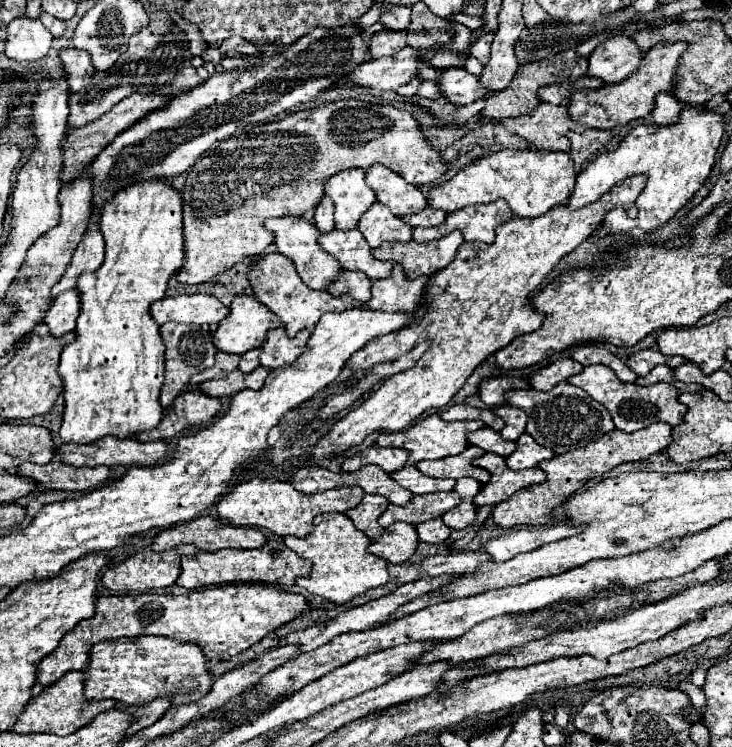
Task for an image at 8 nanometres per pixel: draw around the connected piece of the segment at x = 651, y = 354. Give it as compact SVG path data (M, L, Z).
M657 347L651 349L643 349L637 353L631 353L627 359L627 365L637 373L637 375L647 375L655 365L667 365L667 367L679 367L685 359L675 355L675 357L667 357L663 353L659 353Z

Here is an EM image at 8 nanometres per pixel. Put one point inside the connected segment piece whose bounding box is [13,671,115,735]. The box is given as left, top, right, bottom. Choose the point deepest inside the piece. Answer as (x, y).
(61, 709)

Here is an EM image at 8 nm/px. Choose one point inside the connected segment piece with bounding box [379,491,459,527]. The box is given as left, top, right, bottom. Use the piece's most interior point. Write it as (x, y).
(421, 508)

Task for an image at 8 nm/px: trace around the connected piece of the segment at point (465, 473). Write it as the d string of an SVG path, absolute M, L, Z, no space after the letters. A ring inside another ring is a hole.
M469 445L463 453L453 455L453 457L443 457L443 459L435 459L435 461L419 461L417 469L429 477L437 477L437 479L461 479L461 477L473 477L479 483L487 483L489 481L489 473L481 467L473 467L471 459L481 457L485 451Z

